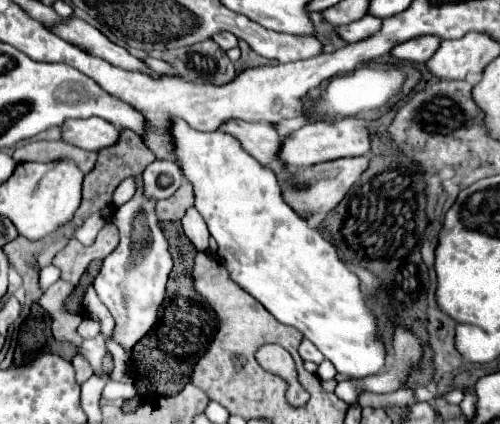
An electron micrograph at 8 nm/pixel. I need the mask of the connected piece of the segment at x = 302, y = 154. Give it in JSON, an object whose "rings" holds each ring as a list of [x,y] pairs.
{"rings":[[[340,118],[334,122],[328,122],[328,120],[310,122],[304,128],[292,132],[292,136],[284,140],[280,158],[284,158],[284,164],[294,170],[294,168],[304,168],[304,166],[312,166],[328,160],[346,158],[346,156],[362,156],[368,150],[370,150],[370,132],[368,132],[366,120]]]}

